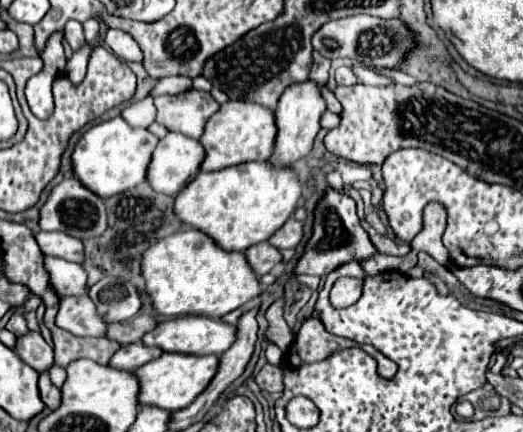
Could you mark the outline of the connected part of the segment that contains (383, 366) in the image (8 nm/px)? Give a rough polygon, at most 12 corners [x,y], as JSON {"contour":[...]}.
{"contour":[[362,344],[362,348],[378,362],[378,374],[392,378],[396,364],[380,354],[374,346]]}

